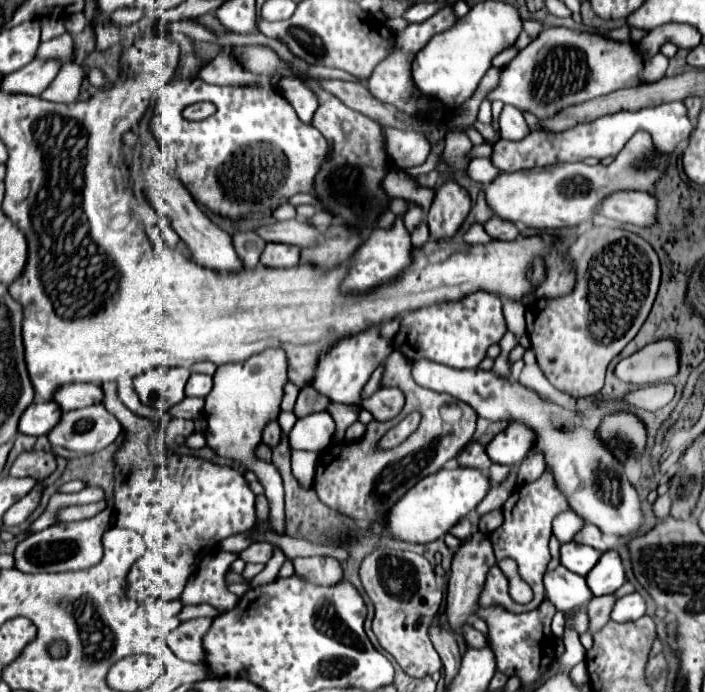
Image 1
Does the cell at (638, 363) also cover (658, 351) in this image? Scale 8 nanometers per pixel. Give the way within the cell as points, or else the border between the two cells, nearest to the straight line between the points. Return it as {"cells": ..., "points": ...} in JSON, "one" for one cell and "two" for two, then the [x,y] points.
{"cells":"one","points":[[648,360]]}

